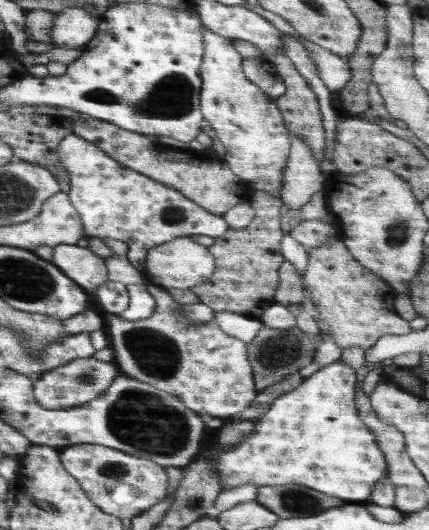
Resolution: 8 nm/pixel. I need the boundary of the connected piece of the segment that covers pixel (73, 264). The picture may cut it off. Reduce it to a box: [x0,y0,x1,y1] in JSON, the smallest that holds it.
[52,244,108,292]

